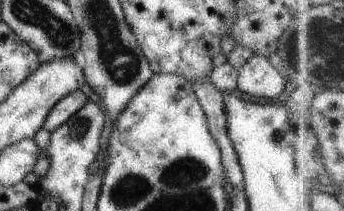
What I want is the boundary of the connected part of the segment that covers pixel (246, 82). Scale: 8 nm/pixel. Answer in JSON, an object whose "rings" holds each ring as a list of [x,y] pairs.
{"rings":[[[252,54],[237,70],[236,87],[254,97],[281,99],[289,85],[282,72],[273,69],[266,57]]]}

